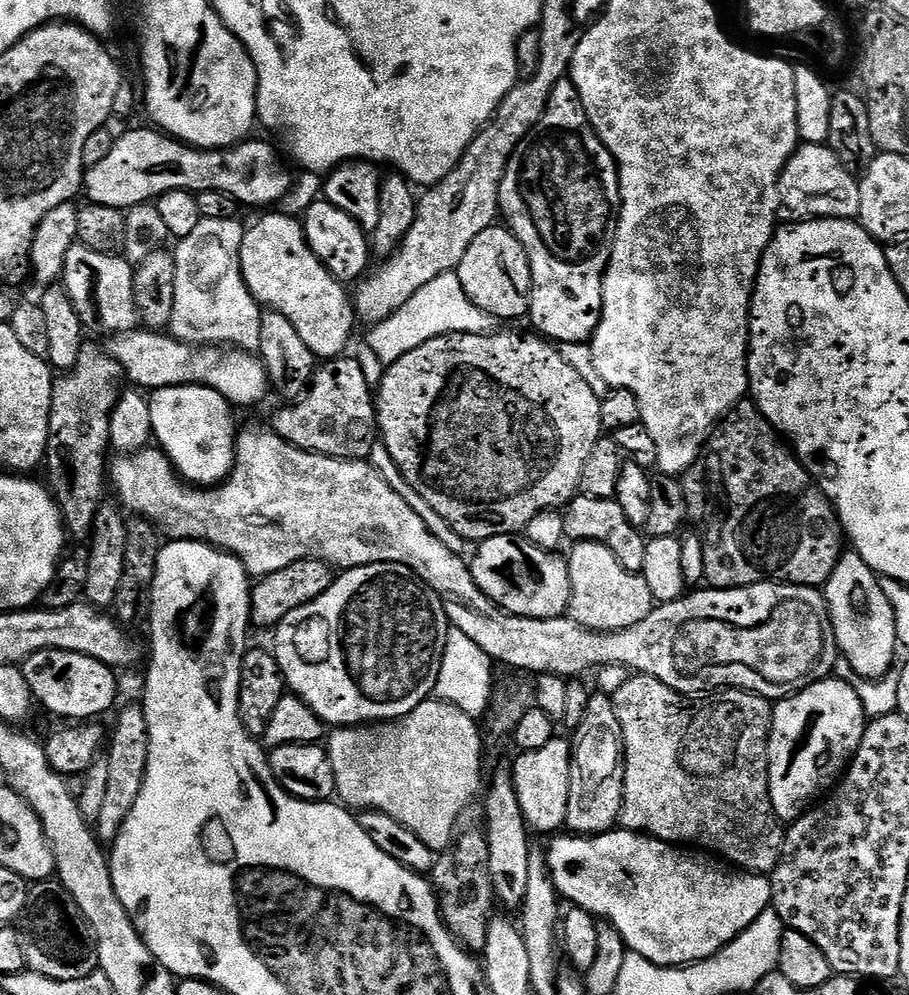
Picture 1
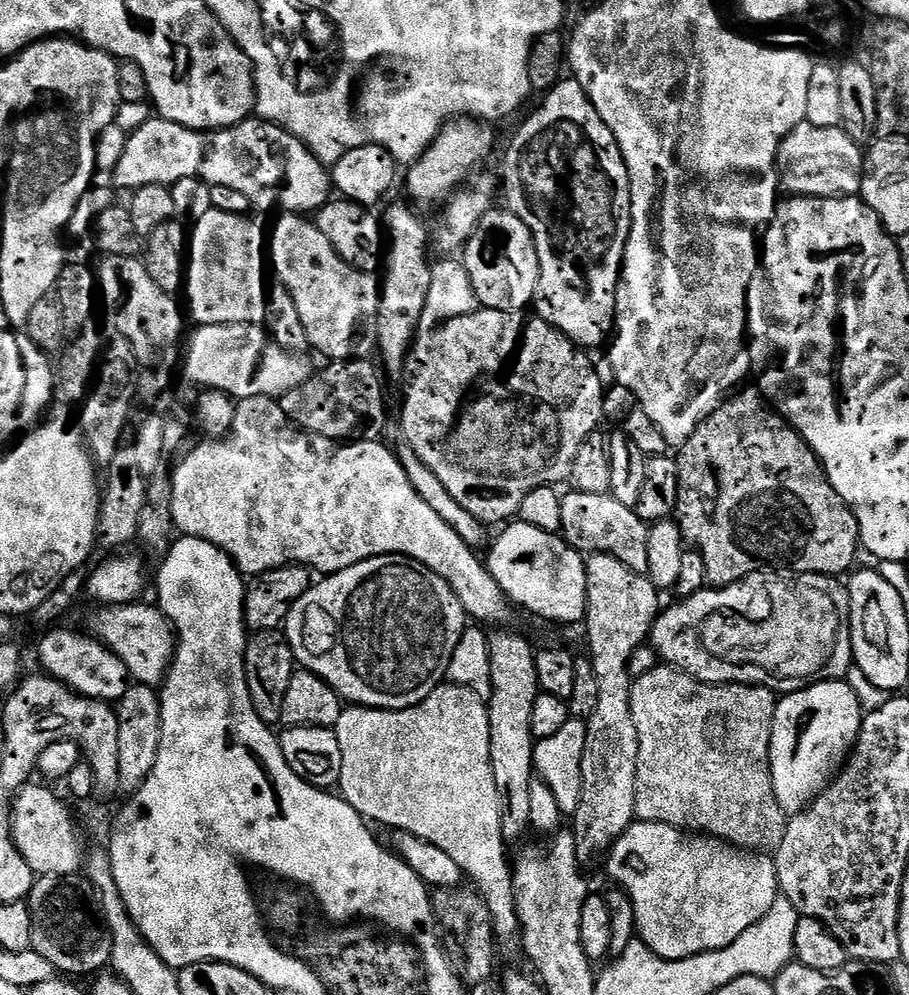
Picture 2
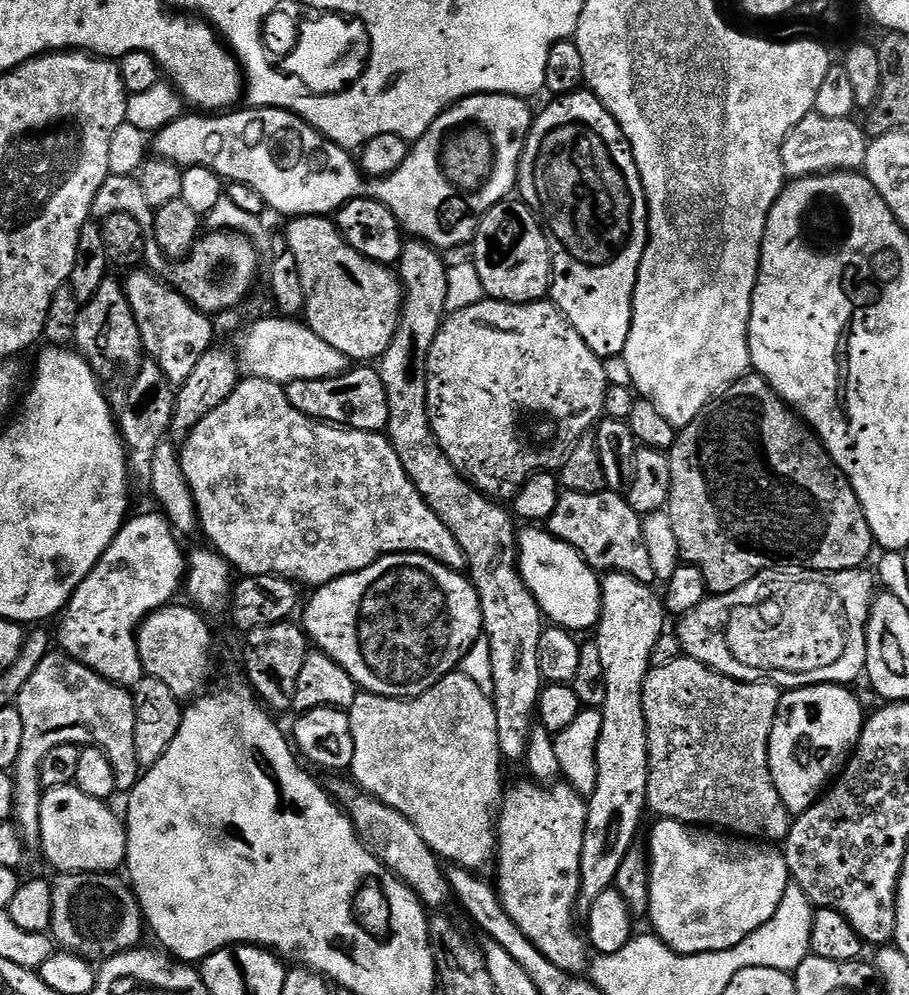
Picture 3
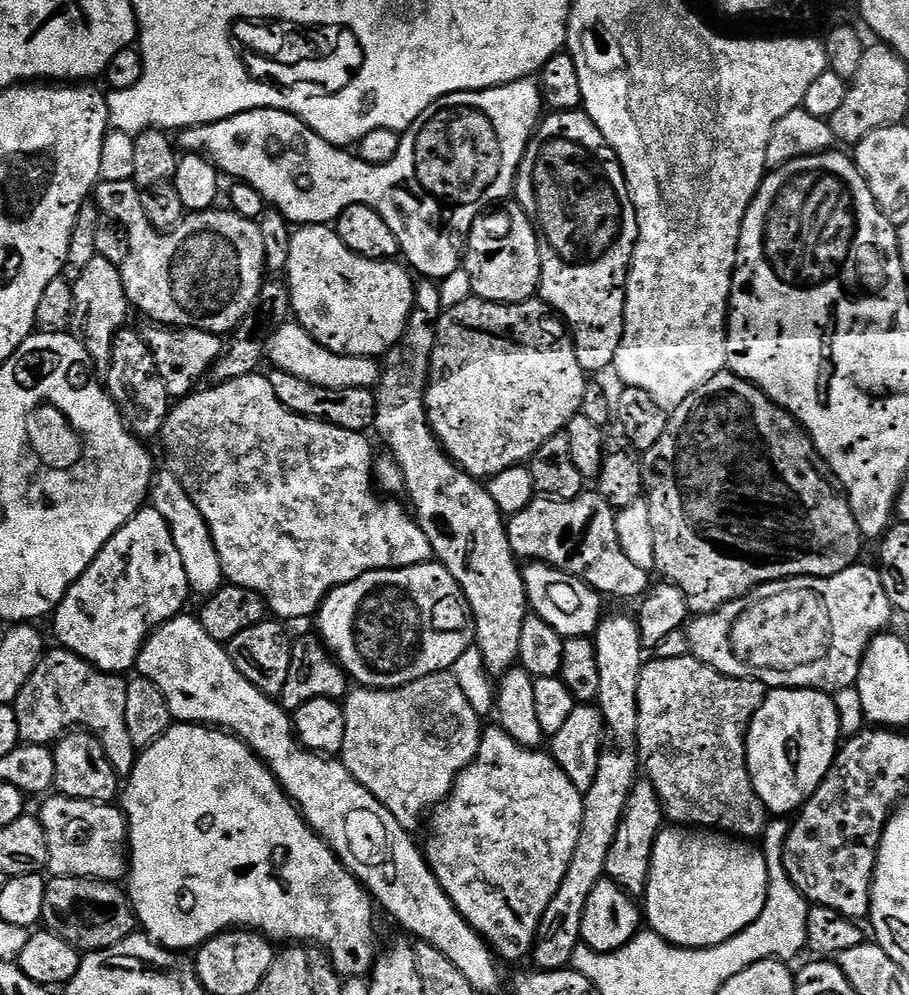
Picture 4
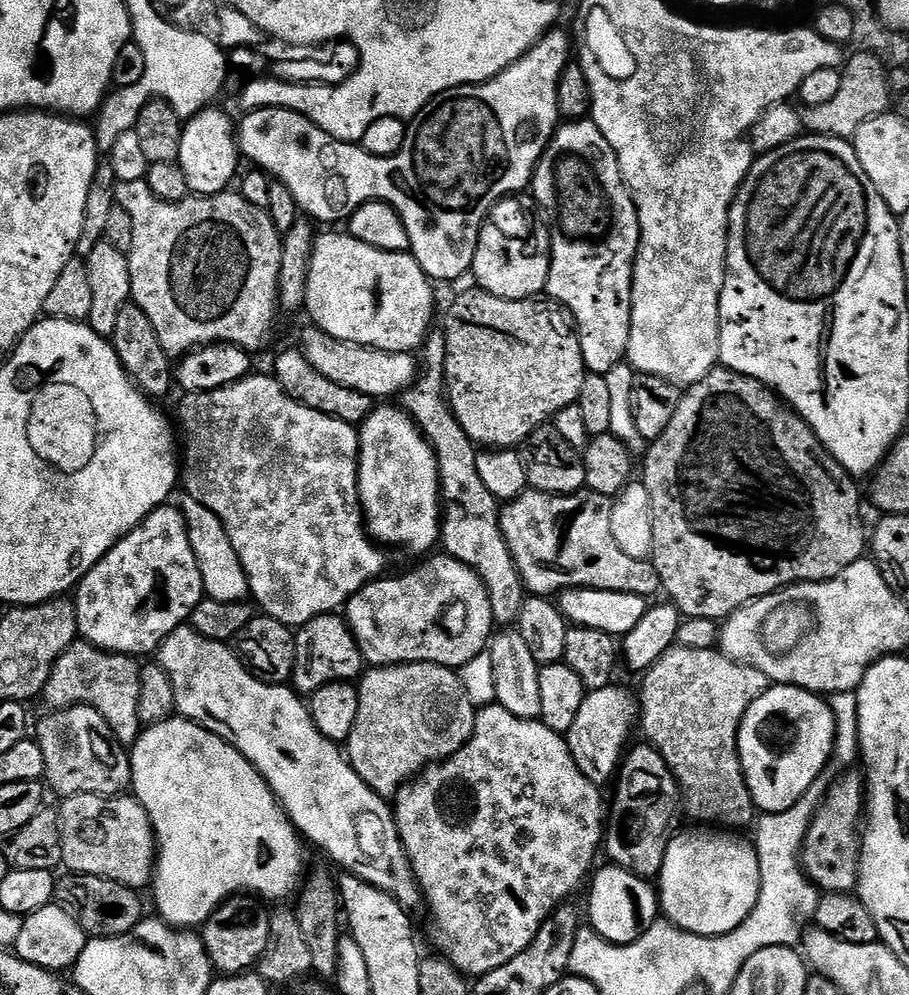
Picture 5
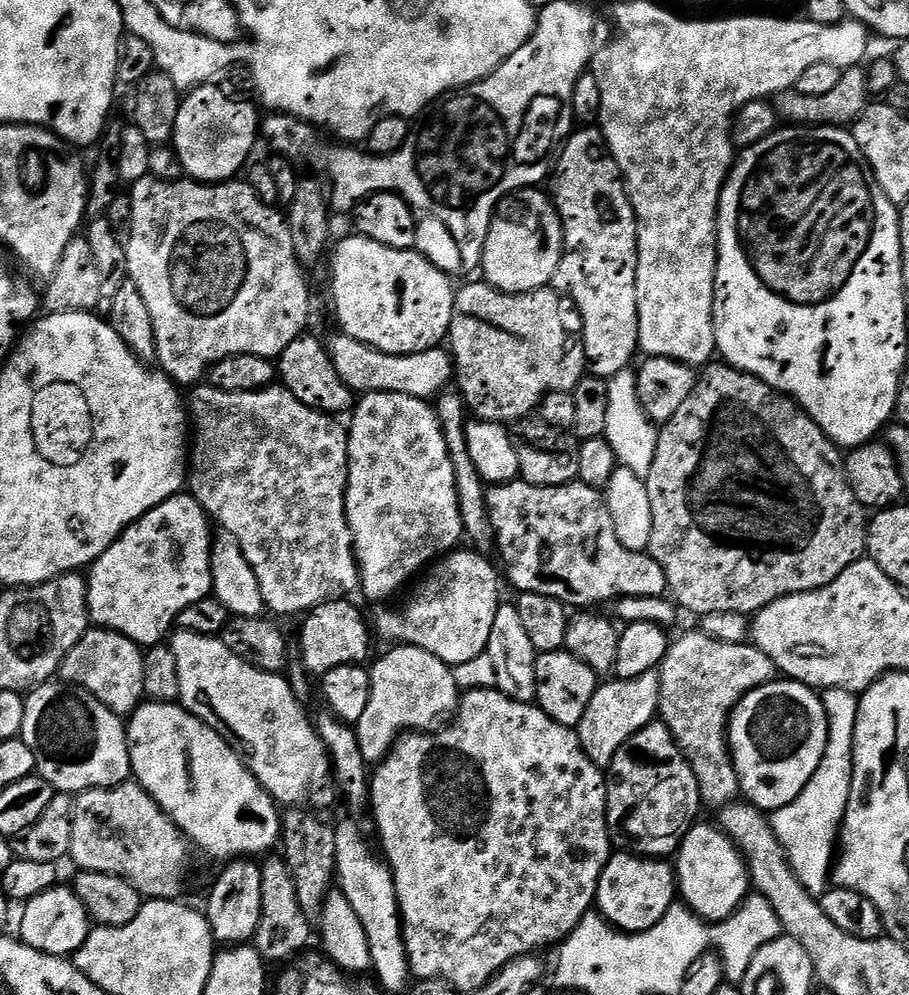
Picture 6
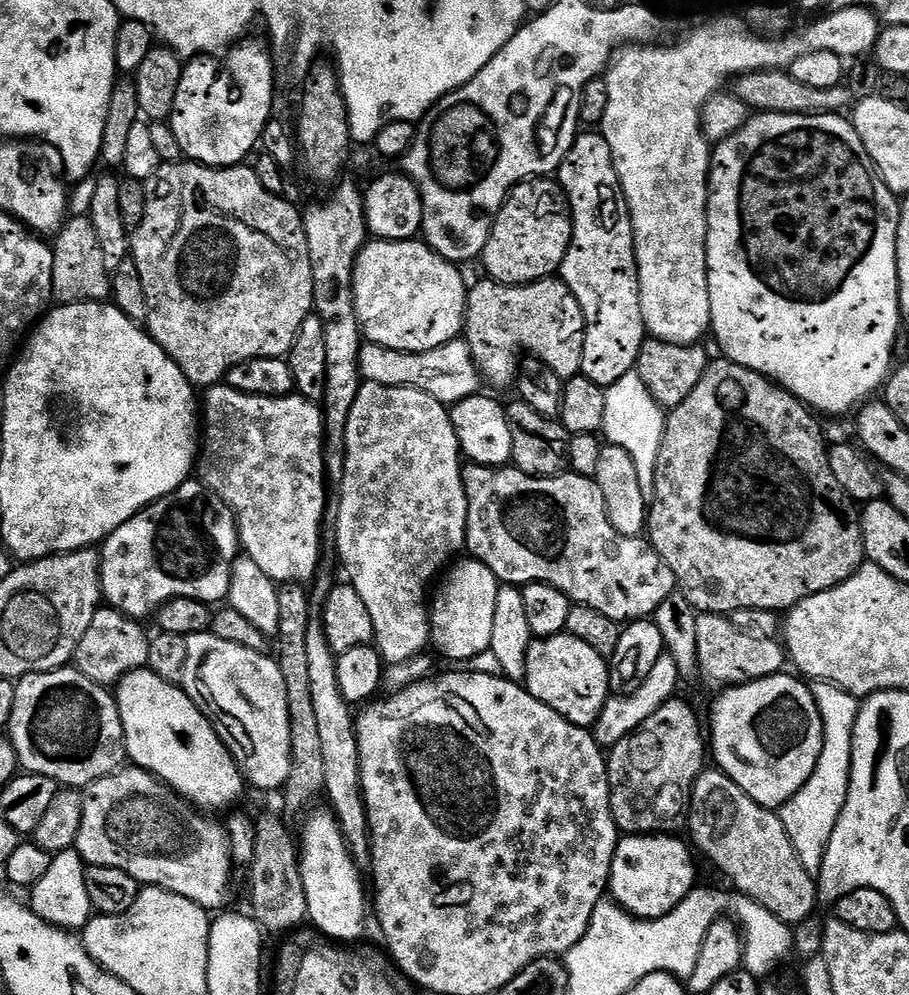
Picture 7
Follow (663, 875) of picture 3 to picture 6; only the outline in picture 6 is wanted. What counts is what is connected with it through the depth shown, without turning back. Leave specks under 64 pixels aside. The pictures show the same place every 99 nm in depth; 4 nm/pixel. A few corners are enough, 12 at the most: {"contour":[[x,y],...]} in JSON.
{"contour":[[692,825],[674,857],[683,903],[705,922],[750,895],[748,862],[719,827]]}

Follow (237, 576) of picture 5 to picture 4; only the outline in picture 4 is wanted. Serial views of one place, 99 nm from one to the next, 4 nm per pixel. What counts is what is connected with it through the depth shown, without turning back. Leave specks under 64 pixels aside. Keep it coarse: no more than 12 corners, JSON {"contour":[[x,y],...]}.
{"contour":[[170,472],[150,500],[200,598],[225,587],[206,518]]}

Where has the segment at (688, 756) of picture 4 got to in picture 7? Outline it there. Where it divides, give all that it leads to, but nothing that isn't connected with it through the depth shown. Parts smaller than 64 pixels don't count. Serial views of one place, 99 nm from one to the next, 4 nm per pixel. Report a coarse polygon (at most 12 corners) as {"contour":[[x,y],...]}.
{"contour":[[727,615],[696,617],[696,663],[708,684],[783,673],[779,639],[749,638]]}

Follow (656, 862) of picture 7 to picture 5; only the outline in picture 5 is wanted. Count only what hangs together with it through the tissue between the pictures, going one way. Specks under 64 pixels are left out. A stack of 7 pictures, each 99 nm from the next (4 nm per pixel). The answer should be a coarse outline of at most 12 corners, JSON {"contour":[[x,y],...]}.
{"contour":[[607,866],[591,877],[587,923],[632,944],[661,915],[643,876]]}

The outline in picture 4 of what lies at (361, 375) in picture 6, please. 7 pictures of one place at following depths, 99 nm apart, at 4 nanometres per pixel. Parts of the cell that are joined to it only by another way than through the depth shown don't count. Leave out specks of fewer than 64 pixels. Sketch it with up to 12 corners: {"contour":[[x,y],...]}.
{"contour":[[299,322],[272,335],[273,369],[330,390],[375,389],[381,365],[322,346]]}

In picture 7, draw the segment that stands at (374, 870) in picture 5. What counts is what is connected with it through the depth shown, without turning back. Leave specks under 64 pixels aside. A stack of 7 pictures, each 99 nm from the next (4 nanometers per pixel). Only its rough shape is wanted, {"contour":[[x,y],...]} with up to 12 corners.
{"contour":[[188,637],[184,693],[249,785],[288,780],[290,710],[271,655]]}

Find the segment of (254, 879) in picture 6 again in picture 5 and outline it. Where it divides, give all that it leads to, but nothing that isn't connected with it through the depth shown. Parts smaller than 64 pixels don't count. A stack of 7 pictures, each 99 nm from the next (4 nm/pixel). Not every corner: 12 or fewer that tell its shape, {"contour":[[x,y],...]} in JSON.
{"contour":[[237,894],[202,926],[221,977],[248,974],[270,942],[270,912]]}

